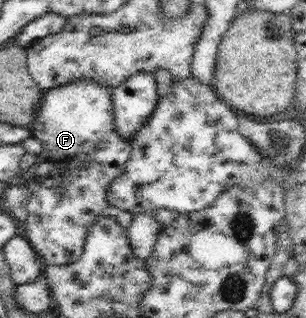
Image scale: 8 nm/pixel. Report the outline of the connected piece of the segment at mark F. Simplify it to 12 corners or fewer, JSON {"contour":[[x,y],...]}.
{"contour":[[44,91],[45,151],[19,181],[23,235],[45,266],[81,259],[88,228],[107,201],[131,141],[111,92]]}

